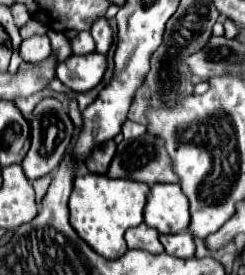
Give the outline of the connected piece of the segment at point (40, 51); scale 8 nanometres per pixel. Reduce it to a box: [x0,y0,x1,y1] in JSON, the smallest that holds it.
[20,36,52,62]

